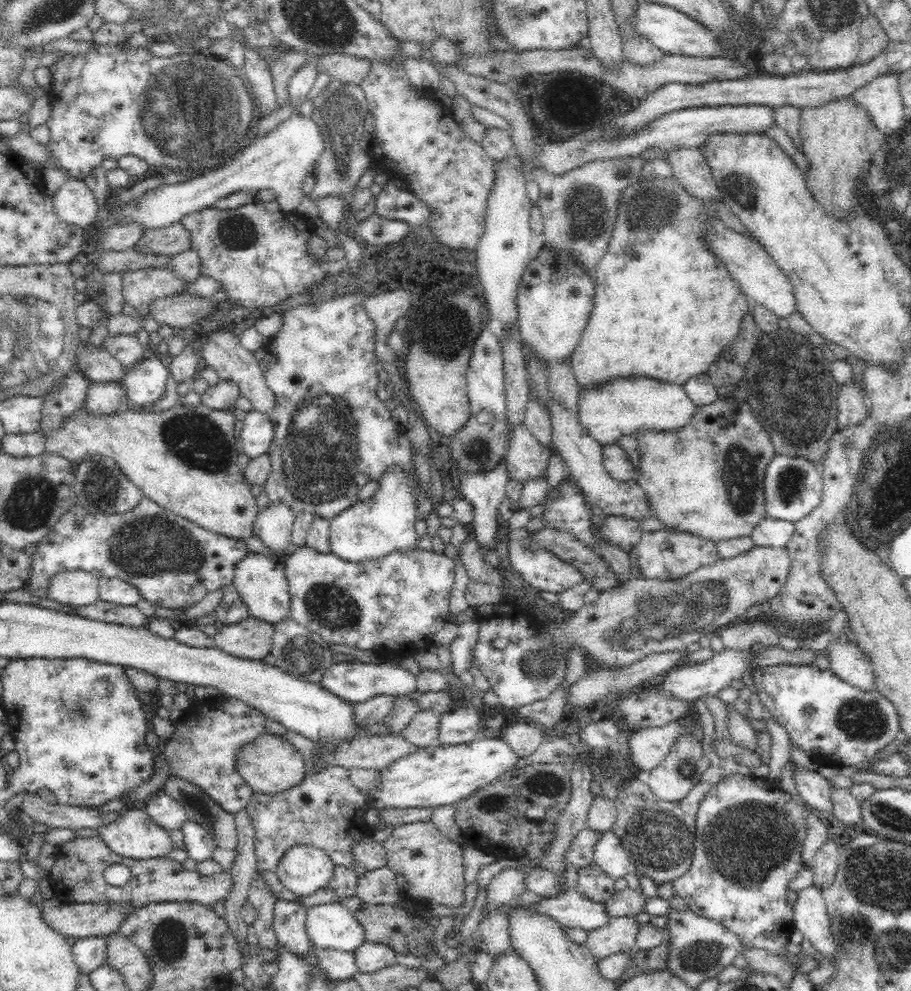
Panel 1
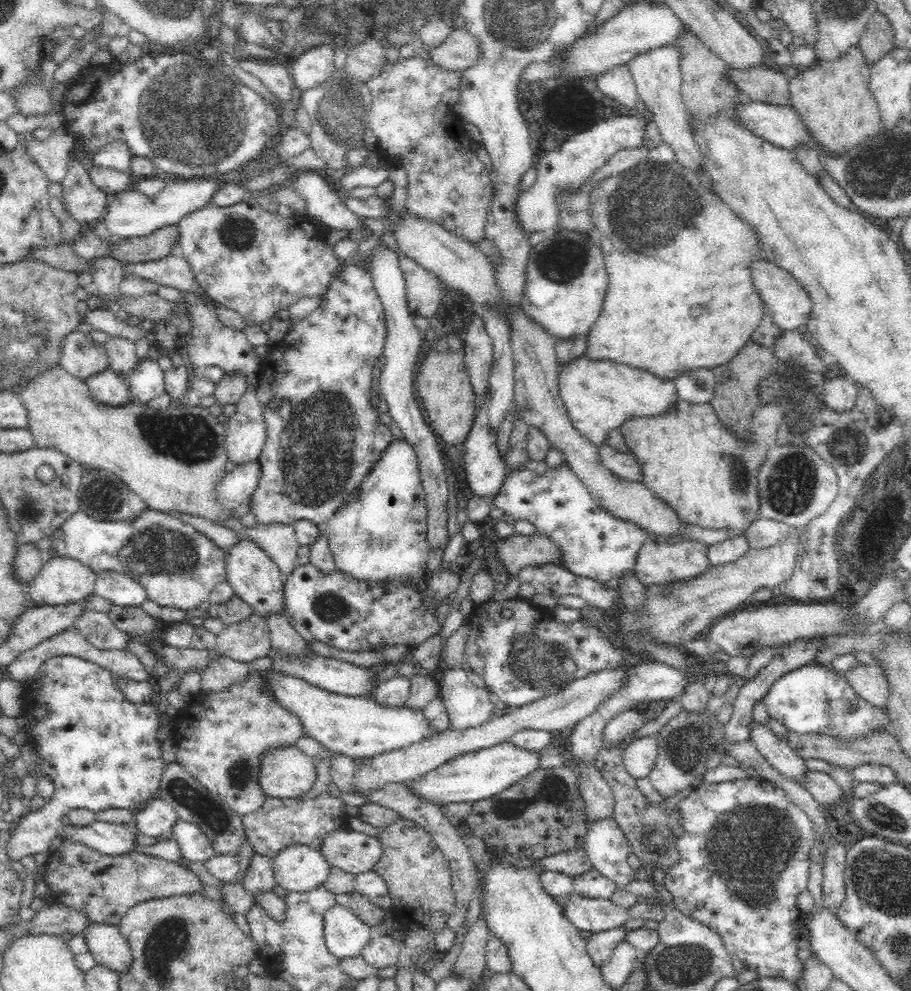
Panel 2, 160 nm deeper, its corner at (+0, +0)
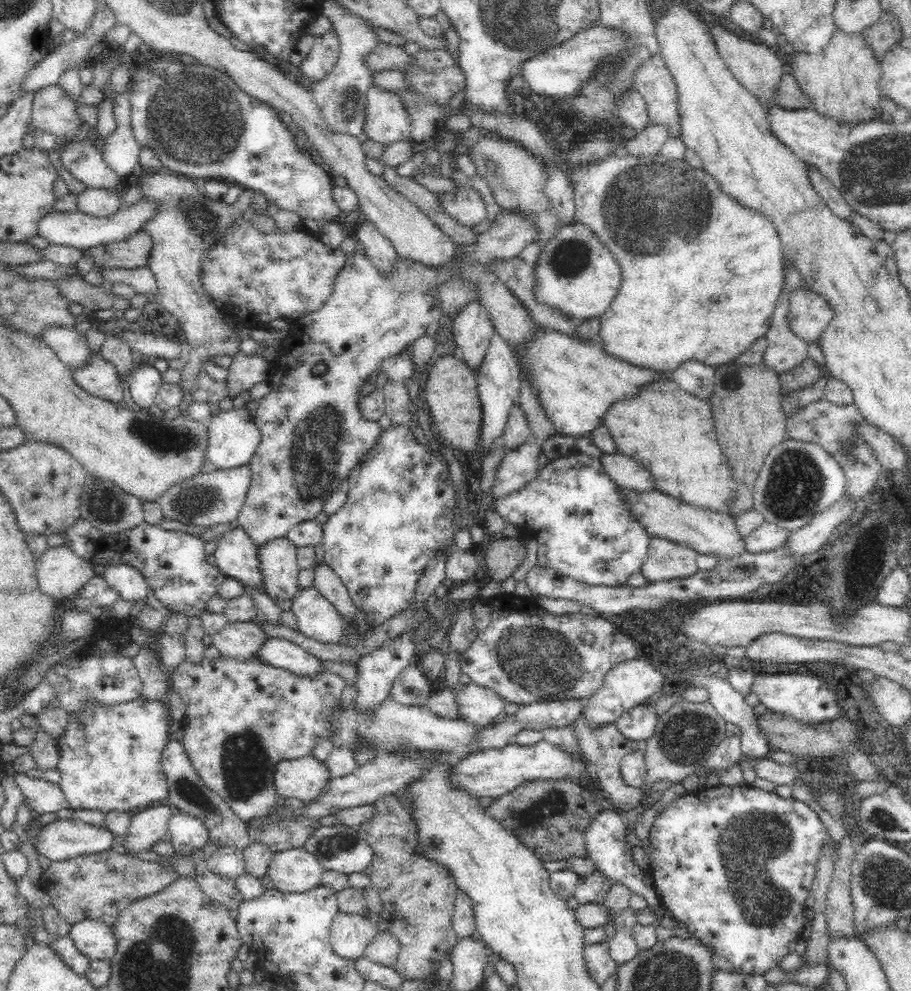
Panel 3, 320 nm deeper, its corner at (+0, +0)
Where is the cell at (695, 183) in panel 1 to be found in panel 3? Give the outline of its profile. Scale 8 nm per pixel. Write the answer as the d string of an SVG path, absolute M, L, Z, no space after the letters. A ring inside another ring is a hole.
M656 53L634 73L634 88L646 101L648 116L651 122L667 126L672 137L680 137L680 119L678 119L677 88L666 65Z

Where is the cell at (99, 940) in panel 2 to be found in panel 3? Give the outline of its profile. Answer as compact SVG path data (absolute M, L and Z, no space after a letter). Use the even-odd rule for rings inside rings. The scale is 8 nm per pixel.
M84 919L71 924L68 938L74 941L78 952L89 960L110 961L115 954L116 939L112 927L96 919Z

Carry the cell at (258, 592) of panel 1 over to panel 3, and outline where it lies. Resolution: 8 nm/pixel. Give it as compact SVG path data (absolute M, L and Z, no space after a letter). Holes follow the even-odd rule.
M236 525L232 530L225 531L219 536L213 554L215 565L225 575L242 582L246 590L262 589L257 551L246 531L240 525Z

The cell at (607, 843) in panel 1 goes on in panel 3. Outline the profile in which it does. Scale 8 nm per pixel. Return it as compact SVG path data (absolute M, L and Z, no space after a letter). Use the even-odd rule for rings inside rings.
M611 806L605 807L595 820L591 822L585 834L585 846L587 847L587 857L596 863L597 870L604 873L613 883L621 883L633 894L640 895L646 899L650 908L661 905L655 890L645 884L647 872L634 864L630 857L627 857L627 845L625 842L627 826L624 825L620 812L613 810Z

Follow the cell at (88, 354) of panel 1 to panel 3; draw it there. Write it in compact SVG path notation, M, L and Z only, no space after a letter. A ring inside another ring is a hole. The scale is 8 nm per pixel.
M48 324L42 330L41 338L50 346L58 359L71 370L81 368L91 356L83 334L78 334L74 327Z

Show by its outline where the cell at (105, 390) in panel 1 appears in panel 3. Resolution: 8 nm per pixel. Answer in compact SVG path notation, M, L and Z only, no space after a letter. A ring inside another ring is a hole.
M92 353L88 361L81 368L72 369L71 374L76 384L89 396L100 397L102 400L116 404L120 404L123 400L123 378L116 373L115 367L110 362L102 359L98 353Z

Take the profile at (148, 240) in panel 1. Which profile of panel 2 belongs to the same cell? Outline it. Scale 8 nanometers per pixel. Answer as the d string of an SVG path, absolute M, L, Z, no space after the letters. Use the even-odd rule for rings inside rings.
M166 225L143 237L117 238L117 241L110 244L108 255L122 263L158 260L170 255L170 250L177 249L179 238L178 225Z

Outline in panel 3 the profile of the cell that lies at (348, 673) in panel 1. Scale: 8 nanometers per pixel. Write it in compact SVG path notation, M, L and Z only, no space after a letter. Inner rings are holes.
M267 638L257 656L276 668L287 668L300 676L316 676L316 672L324 670L319 658L288 640Z

